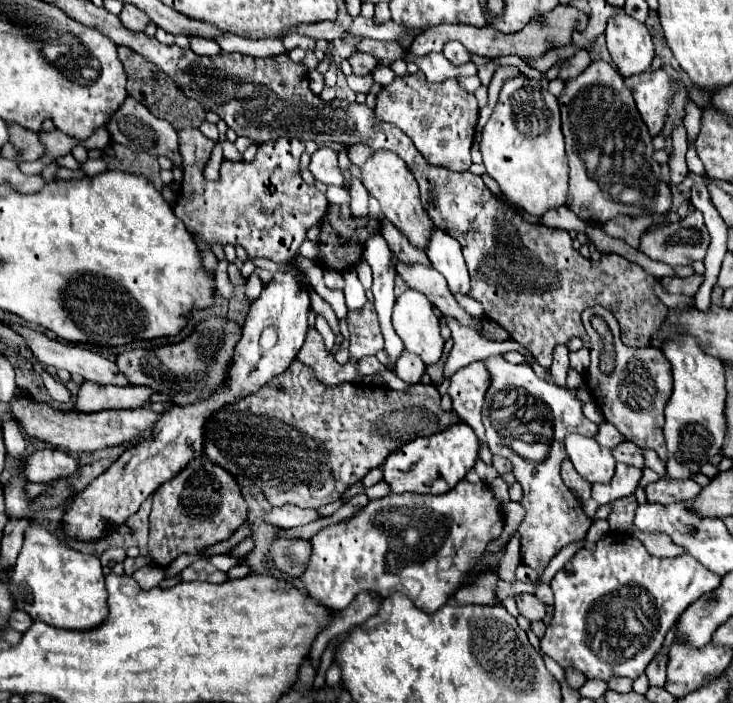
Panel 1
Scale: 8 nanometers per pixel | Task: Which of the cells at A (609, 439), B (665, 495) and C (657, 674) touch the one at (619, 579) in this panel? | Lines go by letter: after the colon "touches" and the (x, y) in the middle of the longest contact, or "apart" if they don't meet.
A: apart
B: apart
C: touches (651, 660)

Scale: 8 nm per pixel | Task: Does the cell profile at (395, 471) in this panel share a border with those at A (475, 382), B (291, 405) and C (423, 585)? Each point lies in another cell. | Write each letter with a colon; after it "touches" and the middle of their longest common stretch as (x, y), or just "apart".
A: touches (473, 431)
B: touches (417, 437)
C: touches (427, 493)

